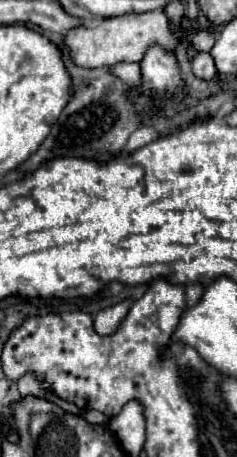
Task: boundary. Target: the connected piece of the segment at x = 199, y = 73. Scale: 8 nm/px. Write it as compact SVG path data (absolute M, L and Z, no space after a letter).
M198 53L192 61L192 73L198 79L212 79L216 75L216 67L214 67L214 59L210 57L210 53Z

